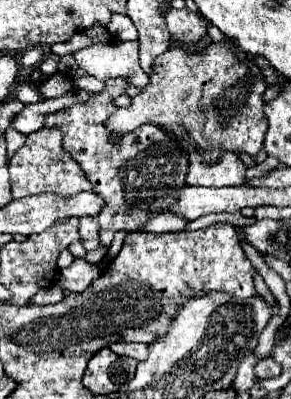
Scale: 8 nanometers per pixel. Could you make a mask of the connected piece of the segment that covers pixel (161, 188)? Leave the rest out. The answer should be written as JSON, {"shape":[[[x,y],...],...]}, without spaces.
{"shape":[[[112,79],[106,81],[106,91],[94,95],[92,101],[88,103],[78,103],[70,109],[52,113],[46,117],[46,127],[58,127],[64,135],[64,149],[80,163],[82,171],[86,173],[88,181],[94,185],[94,191],[106,199],[106,207],[98,215],[98,225],[100,225],[100,247],[108,249],[112,243],[112,235],[116,231],[136,231],[140,225],[144,225],[148,219],[160,215],[162,209],[166,209],[170,203],[174,203],[178,191],[186,185],[186,173],[188,173],[188,157],[182,155],[182,149],[170,135],[166,135],[162,129],[156,125],[142,125],[134,133],[124,135],[118,145],[112,145],[112,135],[104,127],[104,121],[110,117],[110,111],[116,107],[112,105],[112,97],[118,97],[124,93],[128,83],[124,79]]]}

